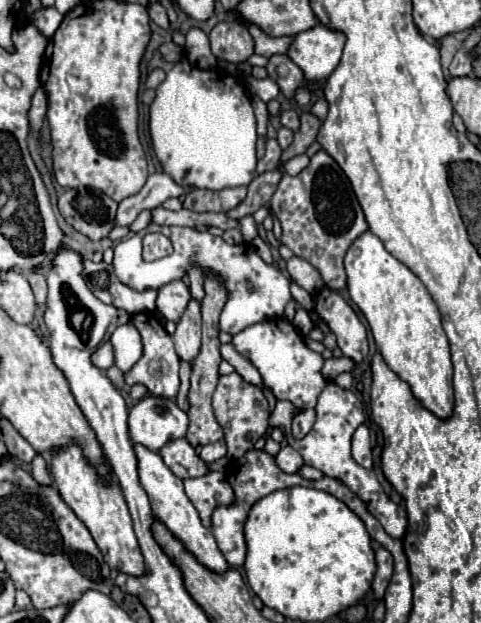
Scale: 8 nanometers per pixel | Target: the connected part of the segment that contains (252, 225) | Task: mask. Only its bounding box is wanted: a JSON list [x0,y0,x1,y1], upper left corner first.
[240,216,258,244]

